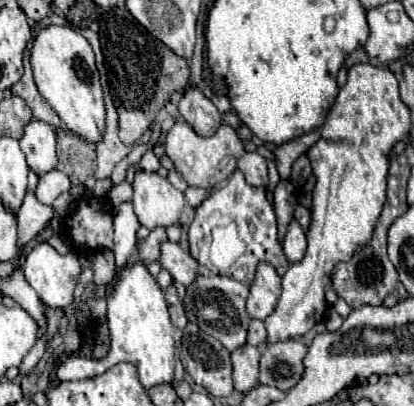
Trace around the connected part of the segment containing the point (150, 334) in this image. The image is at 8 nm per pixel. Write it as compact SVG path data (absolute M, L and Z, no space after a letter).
M136 264L120 270L120 280L114 286L112 296L108 298L108 328L112 338L108 356L84 364L76 364L78 360L72 360L72 356L68 356L56 370L58 380L94 378L118 362L130 362L138 368L138 378L144 388L152 388L158 384L174 384L174 368L176 368L174 362L176 346L172 336L174 326L170 324L164 294L146 266Z

